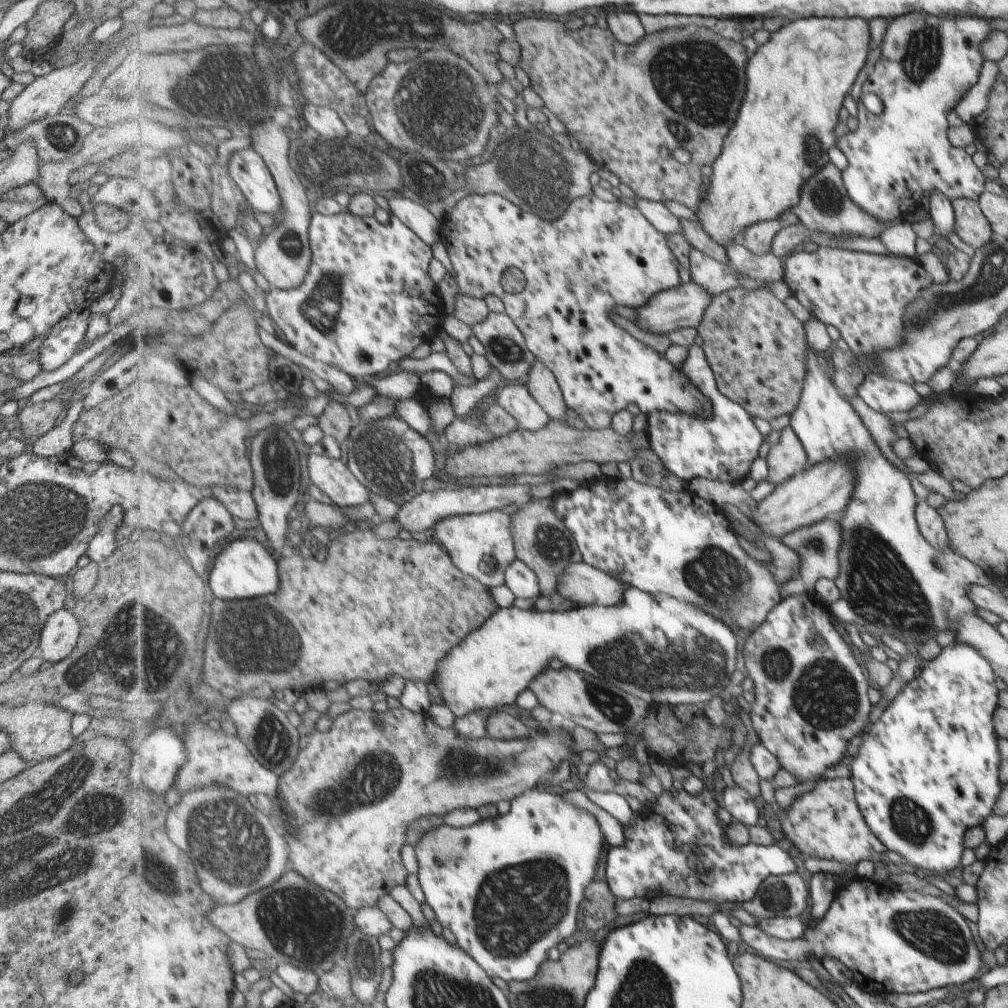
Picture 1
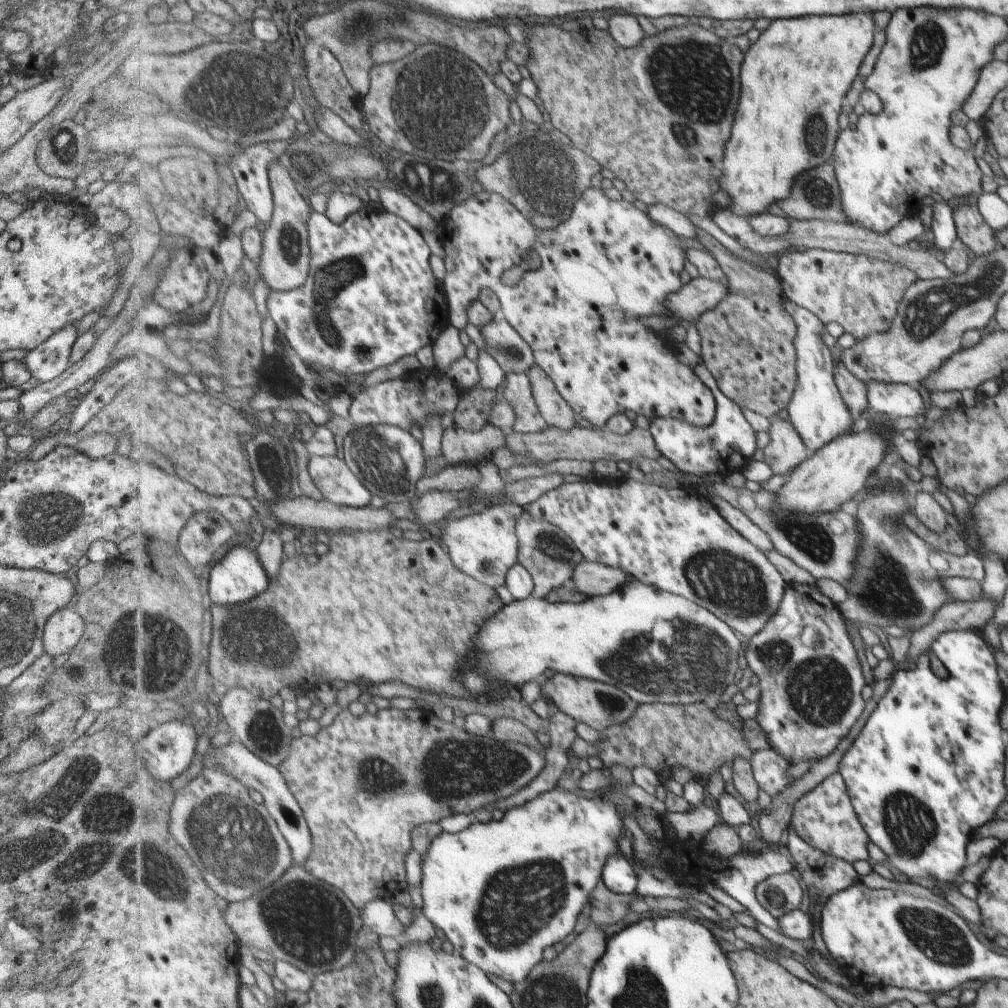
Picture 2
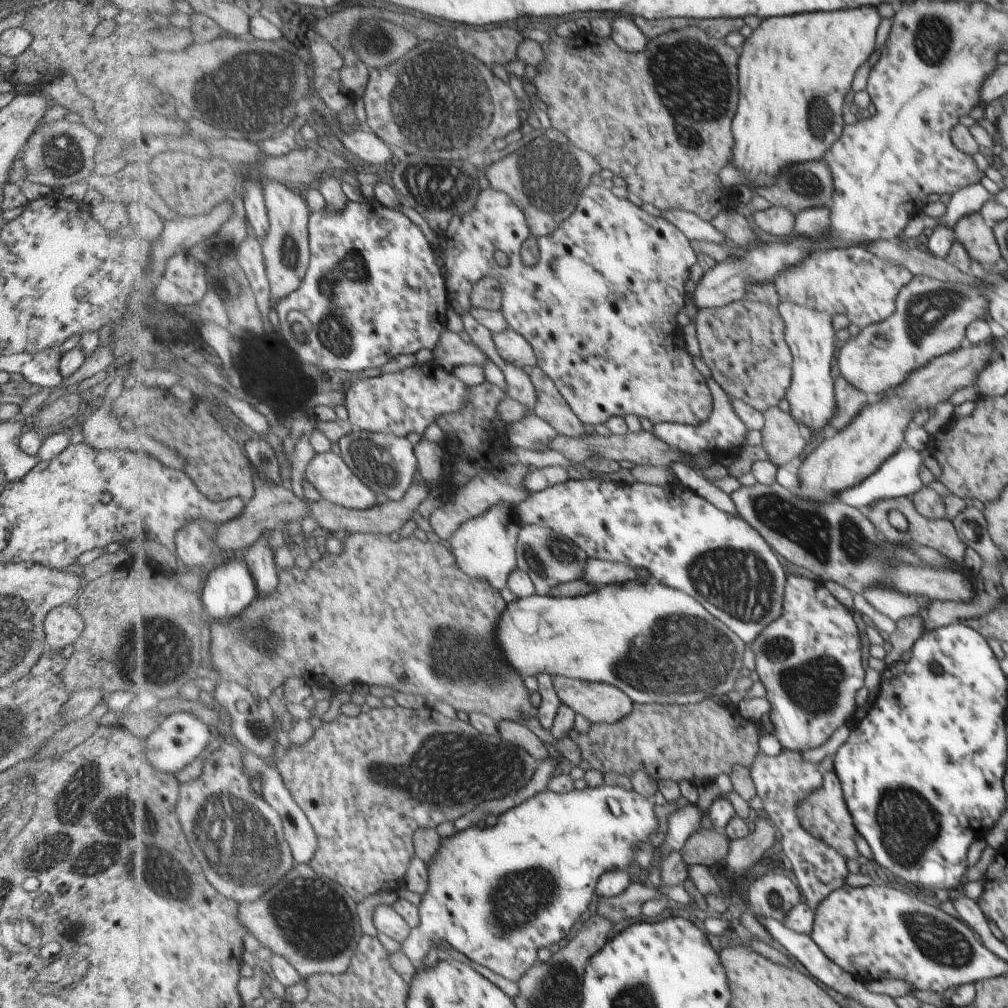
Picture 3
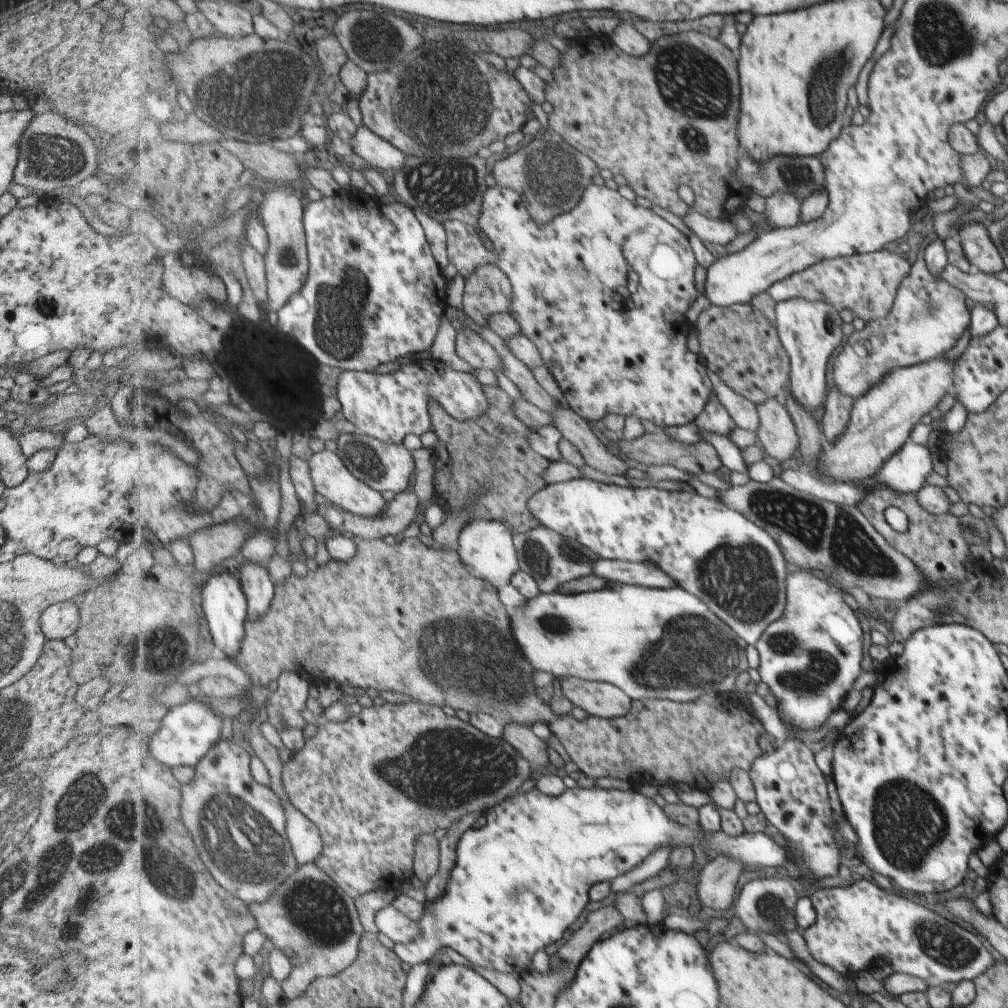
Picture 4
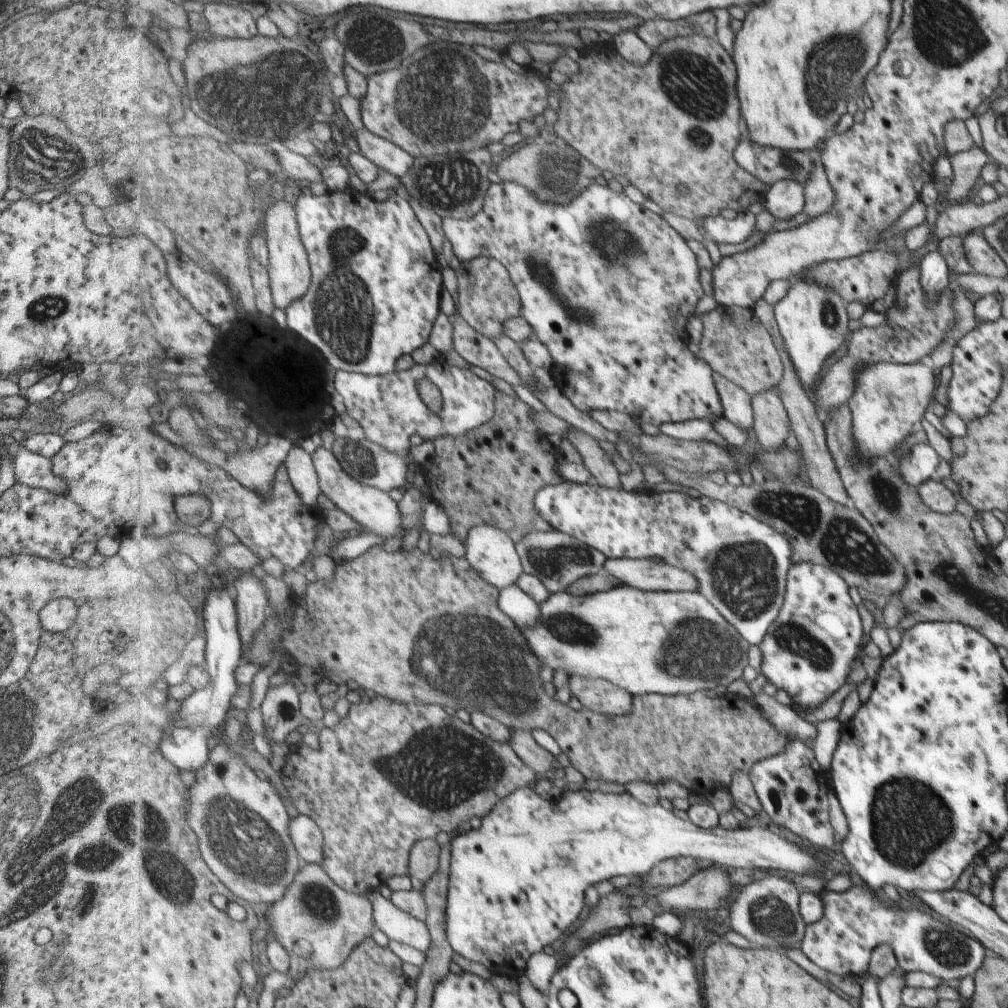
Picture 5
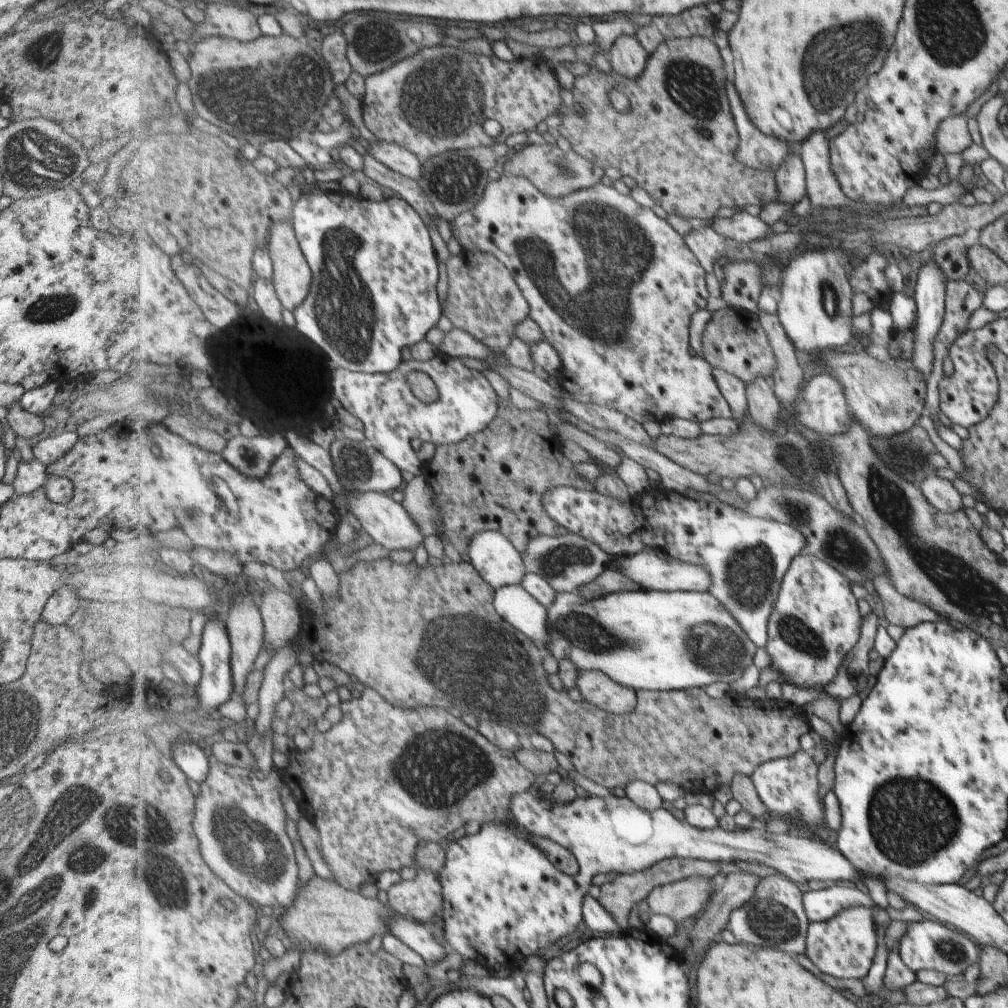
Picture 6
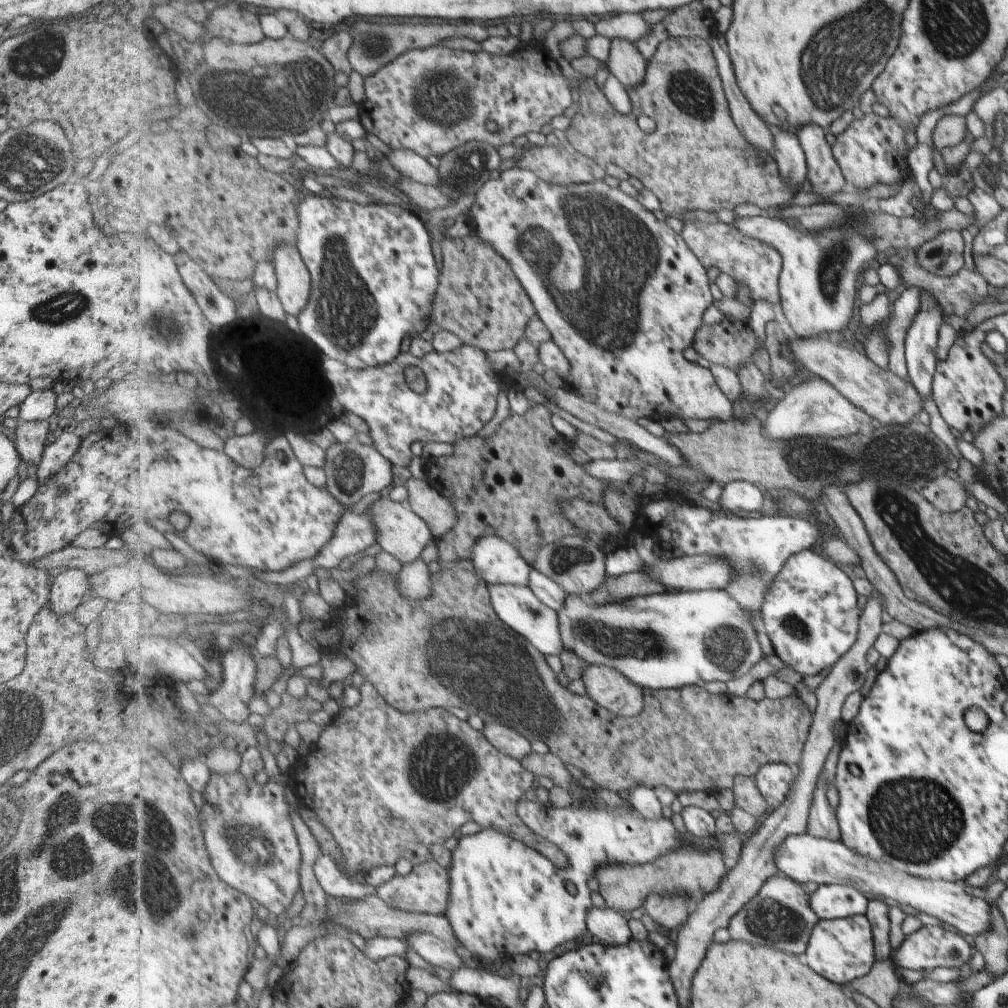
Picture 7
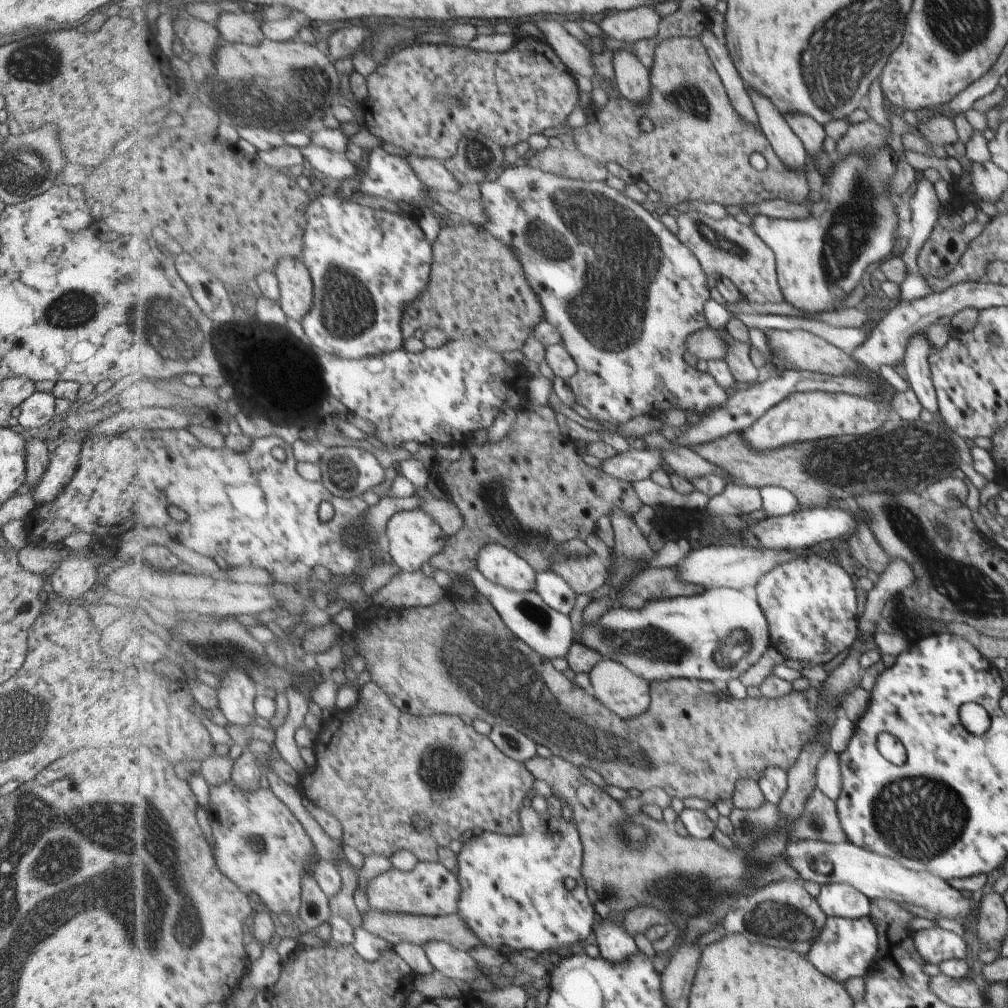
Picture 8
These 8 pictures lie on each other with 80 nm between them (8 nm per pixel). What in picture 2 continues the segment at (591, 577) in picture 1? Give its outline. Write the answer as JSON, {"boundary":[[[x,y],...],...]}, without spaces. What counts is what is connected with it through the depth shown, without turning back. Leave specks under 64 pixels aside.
{"boundary":[[[588,560],[576,568],[572,578],[575,587],[590,598],[614,594],[631,580],[625,570]]]}

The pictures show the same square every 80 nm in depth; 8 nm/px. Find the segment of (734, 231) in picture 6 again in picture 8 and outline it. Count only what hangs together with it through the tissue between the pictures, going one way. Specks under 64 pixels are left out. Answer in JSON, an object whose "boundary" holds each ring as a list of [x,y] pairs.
{"boundary":[[[886,146],[878,153],[869,153],[868,155],[849,155],[844,159],[839,159],[835,166],[831,169],[828,177],[824,177],[824,188],[820,192],[820,198],[813,202],[811,206],[811,216],[808,219],[801,220],[788,220],[777,219],[765,214],[756,215],[753,219],[754,230],[772,247],[776,253],[777,261],[779,264],[779,281],[784,291],[786,302],[792,304],[806,315],[819,315],[825,312],[835,311],[837,306],[835,303],[843,301],[849,294],[854,292],[854,289],[863,280],[862,276],[866,276],[866,268],[878,260],[886,258],[892,250],[892,242],[894,242],[894,230],[896,230],[896,212],[894,212],[894,204],[890,202],[890,196],[886,194],[886,182],[888,176],[894,174],[894,160],[892,160],[892,153],[895,153],[890,146]]]}

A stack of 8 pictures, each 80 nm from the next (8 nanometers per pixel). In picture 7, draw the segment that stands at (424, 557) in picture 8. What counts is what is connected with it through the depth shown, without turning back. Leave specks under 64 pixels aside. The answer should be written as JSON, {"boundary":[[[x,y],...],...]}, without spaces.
{"boundary":[[[388,497],[371,504],[368,510],[373,512],[372,520],[378,531],[377,543],[404,565],[418,560],[429,544],[437,540],[428,522],[416,514],[407,502],[396,502]]]}

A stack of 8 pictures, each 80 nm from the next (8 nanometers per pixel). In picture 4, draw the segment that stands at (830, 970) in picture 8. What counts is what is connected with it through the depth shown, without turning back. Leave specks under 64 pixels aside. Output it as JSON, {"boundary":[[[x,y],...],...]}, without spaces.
{"boundary":[[[858,878],[848,887],[825,887],[809,896],[816,911],[813,925],[802,932],[809,951],[815,959],[826,966],[836,968],[844,976],[854,978],[858,972],[869,971],[877,958],[890,964],[894,973],[904,973],[921,978],[928,987],[939,987],[940,984],[959,984],[962,981],[973,981],[981,974],[987,973],[995,964],[990,950],[984,946],[982,938],[974,932],[964,930],[962,925],[946,920],[922,904],[902,896],[893,889],[882,889],[877,883]]]}

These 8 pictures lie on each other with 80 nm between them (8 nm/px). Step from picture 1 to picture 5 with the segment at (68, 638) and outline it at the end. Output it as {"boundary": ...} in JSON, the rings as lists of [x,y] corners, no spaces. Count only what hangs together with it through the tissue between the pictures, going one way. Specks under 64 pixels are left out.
{"boundary":[[[62,597],[51,600],[39,612],[39,621],[44,631],[60,633],[74,624],[79,603]]]}

